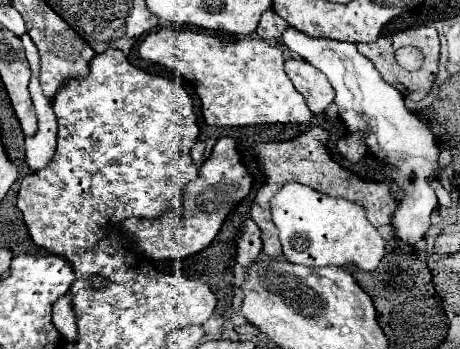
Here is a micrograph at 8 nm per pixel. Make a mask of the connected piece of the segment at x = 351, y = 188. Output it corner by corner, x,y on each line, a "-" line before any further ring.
313,126
307,132
285,140
285,142
267,142
267,144
255,144
251,146
247,152
253,156
253,160
257,162
257,166
261,168
265,180
261,184
261,188
257,190
257,196
253,200
251,206
251,218
257,222
257,226
261,228
261,240
263,240
263,252
271,258
283,256
281,252
281,244
279,244
279,236
277,236
277,228
271,220
271,212
269,212
269,200
271,196
285,184
285,182
301,182
305,186
311,186
319,192
331,194
331,196
341,196
347,200
353,200
357,204
361,204
367,210
367,218
369,222
373,222
377,228
391,224
391,216
397,210
397,198
393,196
391,188
387,182
371,182
371,180
363,180
357,174
353,174
351,170
343,168
329,152
327,148
329,142
329,130
325,130
323,126

